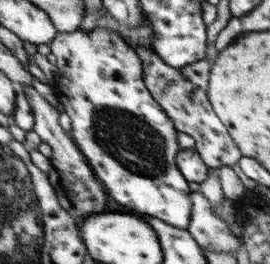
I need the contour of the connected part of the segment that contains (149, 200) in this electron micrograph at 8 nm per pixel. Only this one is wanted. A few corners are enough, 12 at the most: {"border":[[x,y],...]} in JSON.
{"border":[[98,26],[50,45],[109,196],[188,230],[179,129],[142,55]]}

